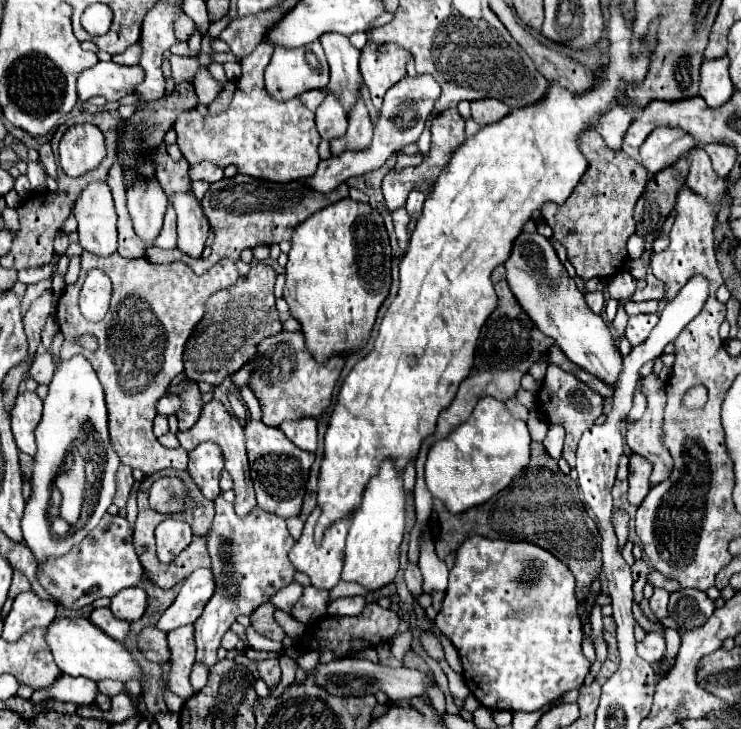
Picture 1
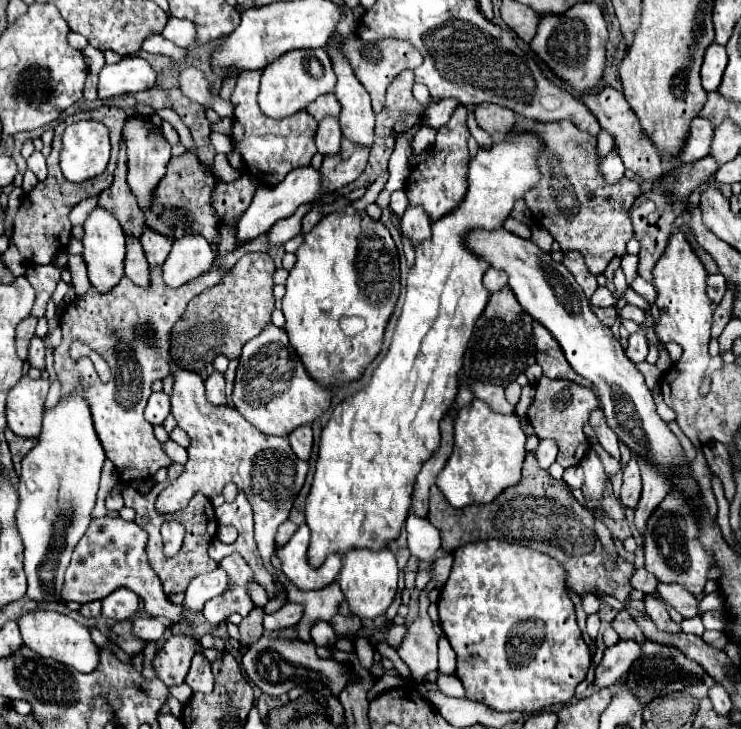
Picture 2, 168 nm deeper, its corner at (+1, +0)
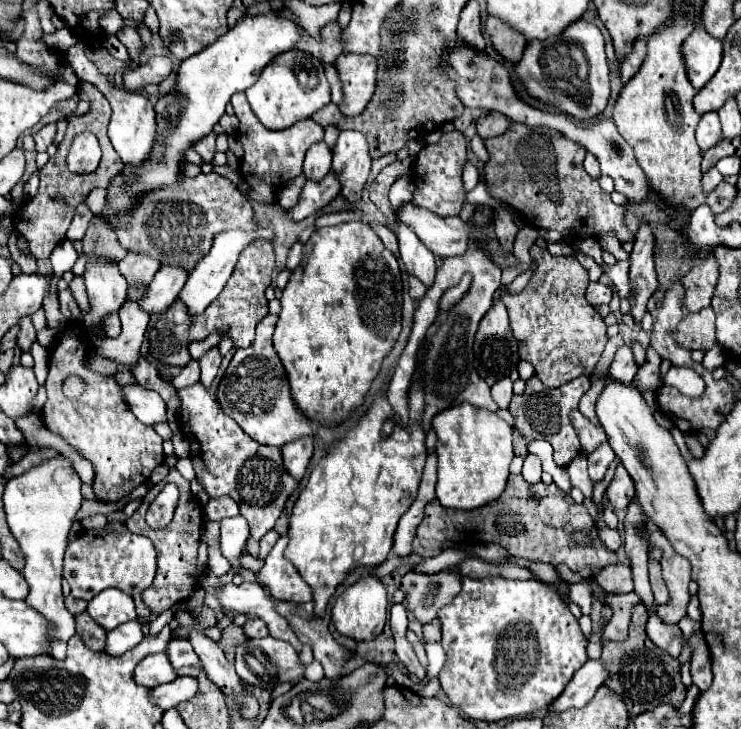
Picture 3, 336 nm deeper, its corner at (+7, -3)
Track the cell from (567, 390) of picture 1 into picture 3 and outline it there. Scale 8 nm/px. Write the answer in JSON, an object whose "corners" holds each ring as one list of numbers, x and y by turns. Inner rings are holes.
{"corners":[[531,377,527,381,525,393,523,395,515,395,509,411,515,417,515,425,517,431,513,431,513,445,515,445,515,455,527,455,527,441,529,439,547,439,553,449,555,449,555,463,559,467,567,467,579,453,581,453,581,445,577,439,577,433,573,429,573,423,569,419,569,413,579,405,579,399,589,391,591,383,589,377,577,377,571,383,565,383,557,389,547,389,537,377]]}

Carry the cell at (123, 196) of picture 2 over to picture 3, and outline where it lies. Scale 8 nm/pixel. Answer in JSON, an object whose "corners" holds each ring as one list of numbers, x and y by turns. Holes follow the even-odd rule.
{"corners":[[93,215,89,229,83,237,83,251,117,261,121,261,129,253,125,251,125,247,121,247,121,243,117,243,117,233,113,225,107,225,107,219,101,215]]}

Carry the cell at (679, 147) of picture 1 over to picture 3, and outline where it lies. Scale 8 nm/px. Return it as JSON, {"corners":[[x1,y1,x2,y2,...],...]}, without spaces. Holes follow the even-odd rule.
{"corners":[[717,113,701,115,695,137,697,137,697,143,699,143,701,151,707,151,707,149,711,149,713,145,717,145,721,141,721,125,719,125]]}

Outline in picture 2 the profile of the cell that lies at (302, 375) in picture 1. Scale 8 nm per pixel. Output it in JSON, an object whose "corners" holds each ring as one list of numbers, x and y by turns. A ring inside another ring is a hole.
{"corners":[[267,324,263,332,243,346,233,390,235,410,265,434,289,436,299,426,311,424,331,404,331,390,321,388,303,368,295,350,287,344,285,330]]}

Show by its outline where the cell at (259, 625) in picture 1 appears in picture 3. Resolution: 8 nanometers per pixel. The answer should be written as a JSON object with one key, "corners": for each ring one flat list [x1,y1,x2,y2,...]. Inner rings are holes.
{"corners":[[231,623,229,627,223,629,223,637,221,637,219,645,221,645,221,649,225,651,225,657,227,657,229,661,235,659,235,649,237,649,241,643,249,641,249,637,243,635,243,633,245,633,245,631,243,631,239,625,235,625,235,623]]}

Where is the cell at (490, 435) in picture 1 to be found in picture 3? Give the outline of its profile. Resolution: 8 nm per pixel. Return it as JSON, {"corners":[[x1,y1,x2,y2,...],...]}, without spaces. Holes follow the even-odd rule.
{"corners":[[469,403,445,409,433,417,437,431,437,499,451,509,477,509,505,491,513,453,513,429,495,413]]}

